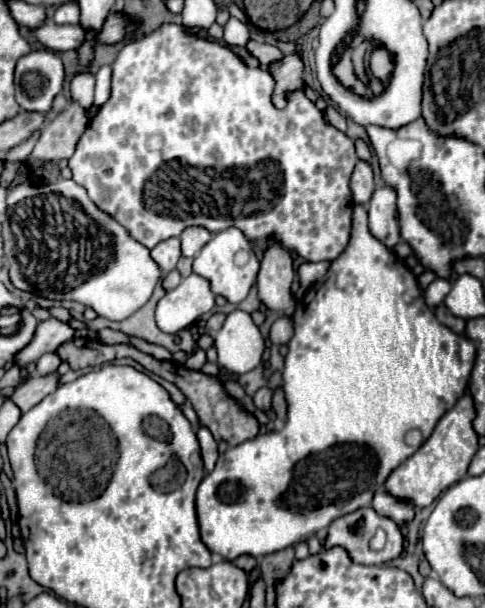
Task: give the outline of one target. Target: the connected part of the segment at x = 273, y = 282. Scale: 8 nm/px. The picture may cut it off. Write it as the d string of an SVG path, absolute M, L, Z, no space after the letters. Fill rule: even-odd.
M265 240L265 252L257 276L259 300L271 308L281 310L287 316L293 312L293 296L291 296L291 282L295 278L293 258L291 252L285 250L277 240Z

